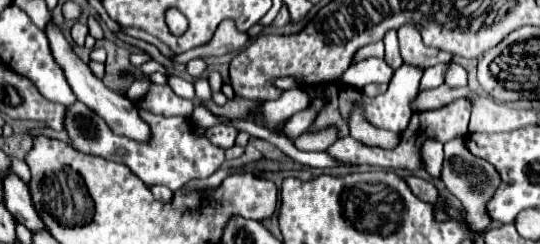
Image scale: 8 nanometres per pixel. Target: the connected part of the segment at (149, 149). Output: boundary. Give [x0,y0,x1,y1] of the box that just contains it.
[65,101,225,191]

